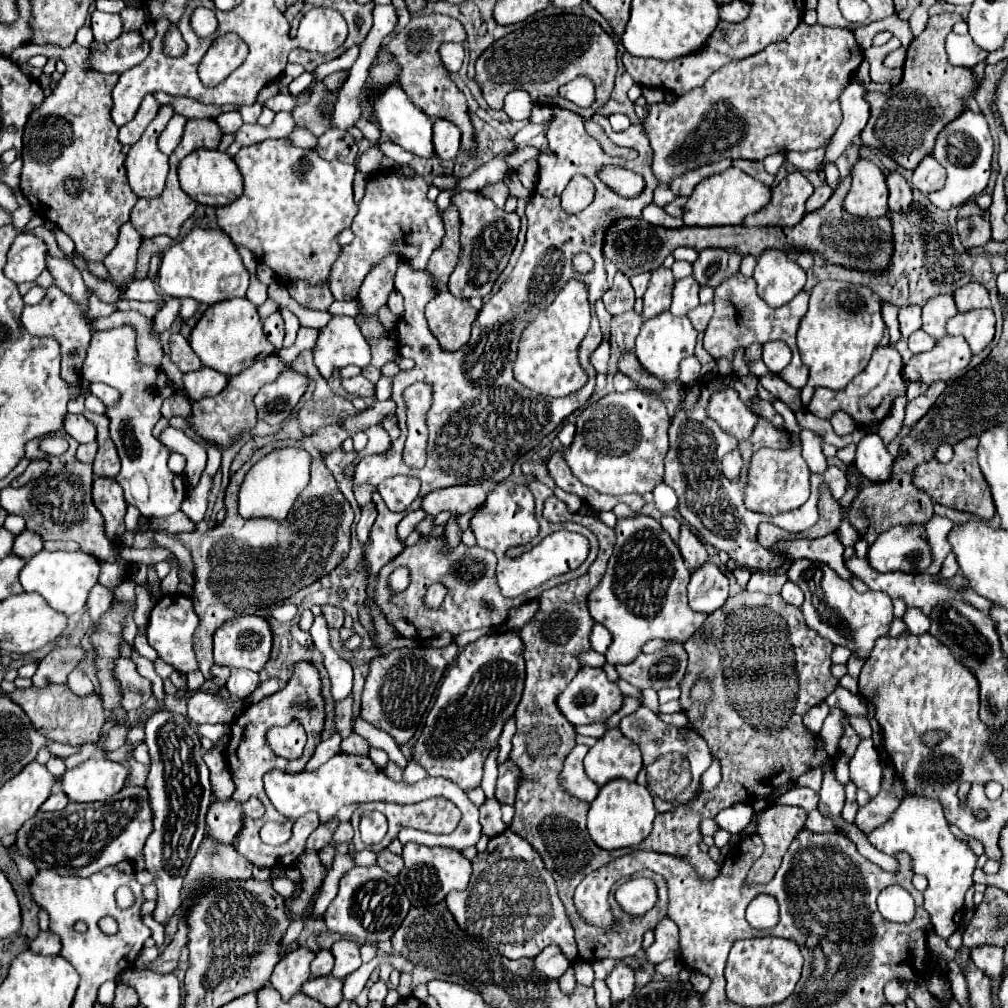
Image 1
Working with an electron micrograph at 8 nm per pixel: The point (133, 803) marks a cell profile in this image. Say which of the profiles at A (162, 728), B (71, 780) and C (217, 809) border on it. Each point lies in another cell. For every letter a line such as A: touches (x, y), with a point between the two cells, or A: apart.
A: touches (152, 817)
B: touches (100, 800)
C: apart

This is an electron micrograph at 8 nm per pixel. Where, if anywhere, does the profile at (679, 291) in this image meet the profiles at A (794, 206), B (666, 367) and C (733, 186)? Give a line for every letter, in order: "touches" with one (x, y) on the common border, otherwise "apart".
A: apart
B: touches (675, 315)
C: apart

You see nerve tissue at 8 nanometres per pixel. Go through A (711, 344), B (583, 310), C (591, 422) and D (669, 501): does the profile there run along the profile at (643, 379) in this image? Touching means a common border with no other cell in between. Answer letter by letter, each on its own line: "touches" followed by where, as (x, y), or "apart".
A: apart
B: apart
C: touches (648, 389)
D: apart

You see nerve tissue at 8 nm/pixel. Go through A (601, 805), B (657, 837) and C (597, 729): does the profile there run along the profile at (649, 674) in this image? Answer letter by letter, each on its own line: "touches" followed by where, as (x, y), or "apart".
A: apart
B: touches (686, 666)
C: apart

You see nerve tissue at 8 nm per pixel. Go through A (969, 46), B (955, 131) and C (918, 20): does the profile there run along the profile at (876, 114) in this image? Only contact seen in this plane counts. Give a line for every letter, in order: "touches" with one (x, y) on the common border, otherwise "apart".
A: touches (948, 56)
B: touches (943, 127)
C: touches (923, 29)

